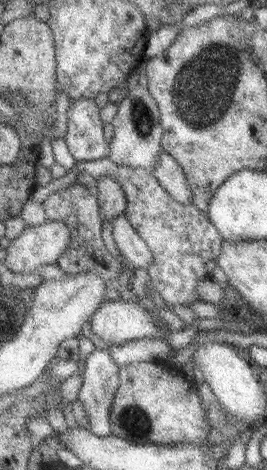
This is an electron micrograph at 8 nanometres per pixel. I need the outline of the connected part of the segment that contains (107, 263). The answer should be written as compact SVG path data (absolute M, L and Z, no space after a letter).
M81 184L71 185L69 188L47 194L47 197L42 202L42 208L46 221L62 223L71 232L69 247L54 263L57 268L68 275L75 275L81 272L98 273L104 281L104 285L114 285L121 268L123 268L122 272L127 268L119 261L119 256L114 258L110 256L102 244L100 231L103 217L101 212L99 212L97 197L89 194Z

